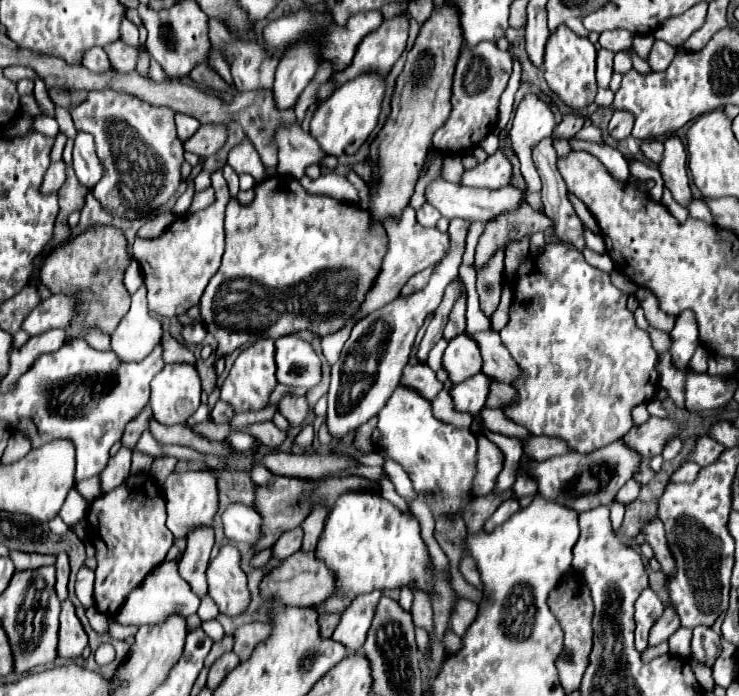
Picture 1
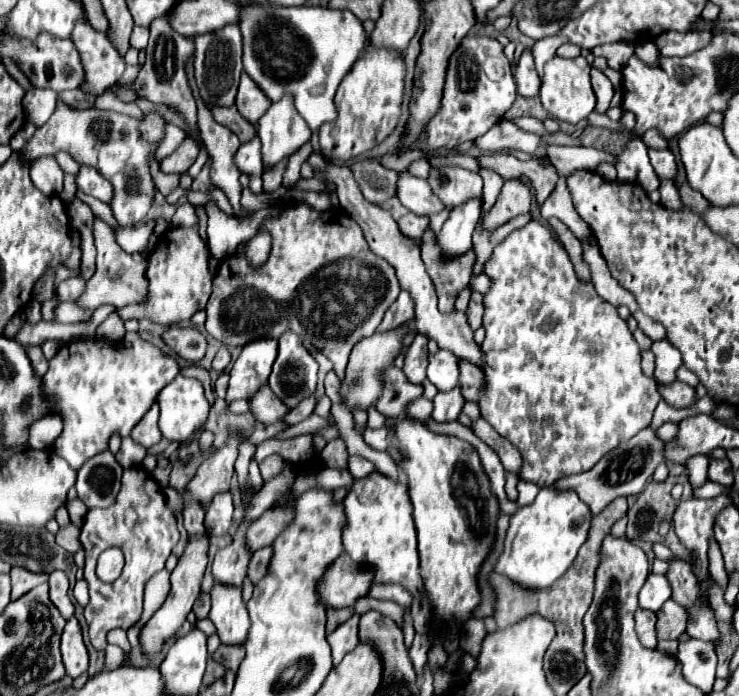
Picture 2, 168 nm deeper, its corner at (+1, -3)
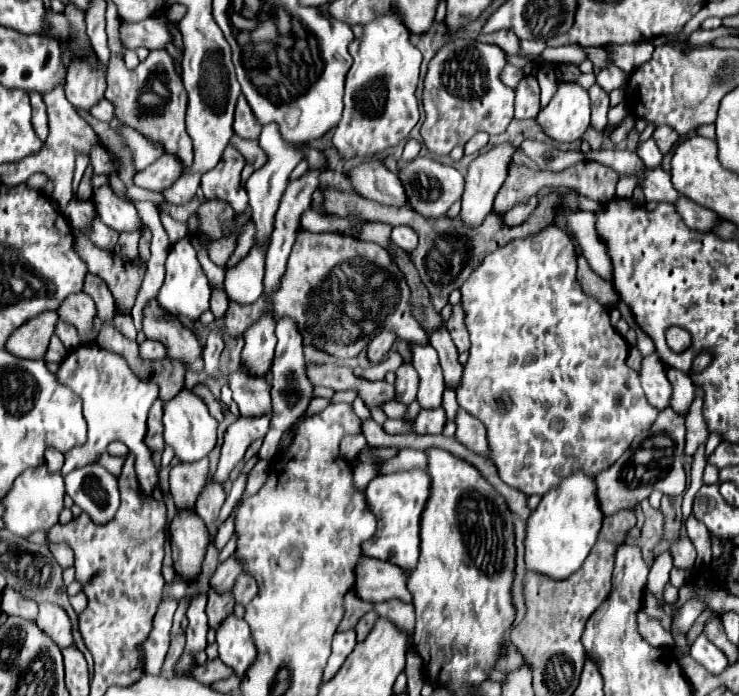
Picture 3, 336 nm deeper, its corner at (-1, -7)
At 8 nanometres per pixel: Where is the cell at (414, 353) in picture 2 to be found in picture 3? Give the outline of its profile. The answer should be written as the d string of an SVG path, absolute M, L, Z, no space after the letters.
M405 363L395 371L395 375L397 375L397 379L395 379L395 401L411 405L415 401L417 385L419 385L417 371L411 367L411 363Z

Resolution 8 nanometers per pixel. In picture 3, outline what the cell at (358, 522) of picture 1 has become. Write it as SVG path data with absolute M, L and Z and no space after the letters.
M411 469L377 475L365 489L365 495L369 509L377 515L377 533L363 543L363 555L395 561L397 567L413 571L419 559L421 511L425 509L425 499L429 499L429 473L423 469Z

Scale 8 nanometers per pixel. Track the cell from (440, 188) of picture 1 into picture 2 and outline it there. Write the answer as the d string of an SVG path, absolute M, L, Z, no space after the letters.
M403 173L399 179L399 201L417 215L433 215L447 209L445 203L439 203L437 195L431 195L431 187L425 179Z

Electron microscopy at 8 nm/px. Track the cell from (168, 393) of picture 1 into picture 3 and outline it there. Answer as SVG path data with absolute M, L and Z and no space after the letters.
M183 389L177 397L165 403L163 425L165 425L165 443L171 445L175 449L175 455L185 463L193 463L207 457L211 449L217 445L217 421L209 415L205 401L189 389Z

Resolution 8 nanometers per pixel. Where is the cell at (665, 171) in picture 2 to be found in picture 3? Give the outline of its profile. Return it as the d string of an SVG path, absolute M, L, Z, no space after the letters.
M647 139L645 143L637 145L637 151L635 151L635 153L637 153L639 159L645 163L645 167L659 167L659 165L661 165L663 155L661 155L661 151L657 149L657 145L655 145L653 139Z

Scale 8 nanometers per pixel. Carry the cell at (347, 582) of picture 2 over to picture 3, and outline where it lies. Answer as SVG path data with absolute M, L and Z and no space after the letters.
M365 557L357 567L355 589L363 601L381 603L389 599L399 599L403 603L411 603L409 589L405 587L407 577L409 573L401 571L401 567L393 563Z

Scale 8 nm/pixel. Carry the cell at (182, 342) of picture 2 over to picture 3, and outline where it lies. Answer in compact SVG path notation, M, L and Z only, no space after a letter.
M145 339L141 345L139 345L139 357L141 359L147 359L147 361L155 361L155 359L163 359L165 357L165 347L157 341L149 341Z

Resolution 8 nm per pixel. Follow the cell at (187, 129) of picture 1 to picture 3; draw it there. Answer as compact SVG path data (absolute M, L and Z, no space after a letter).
M121 127L119 135L123 137L125 147L131 151L131 159L133 159L135 171L141 171L141 169L149 167L153 161L157 161L163 155L161 145L155 145L153 141L149 141L141 133L133 131L131 127Z

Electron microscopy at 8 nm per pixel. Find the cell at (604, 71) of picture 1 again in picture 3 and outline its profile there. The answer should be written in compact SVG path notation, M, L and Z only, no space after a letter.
M593 85L589 89L589 99L591 99L591 127L597 131L603 131L607 127L609 95L599 85Z

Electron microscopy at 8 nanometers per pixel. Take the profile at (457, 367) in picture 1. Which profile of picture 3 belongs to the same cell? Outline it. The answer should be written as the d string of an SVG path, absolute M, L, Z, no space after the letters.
M409 343L411 349L411 363L419 375L419 391L417 391L417 403L421 409L435 409L441 405L445 381L441 375L441 365L437 359L437 351L433 351L431 345L417 345Z

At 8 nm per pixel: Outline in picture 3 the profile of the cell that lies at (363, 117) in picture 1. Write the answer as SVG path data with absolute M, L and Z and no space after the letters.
M393 5L363 29L363 35L349 45L353 65L345 79L343 119L333 135L333 145L345 159L373 157L387 147L395 147L419 121L415 89L419 81L421 51L411 43L411 33L399 9Z

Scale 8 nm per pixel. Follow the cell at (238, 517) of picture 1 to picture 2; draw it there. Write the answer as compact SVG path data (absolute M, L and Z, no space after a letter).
M221 493L207 507L205 527L209 535L223 537L223 535L229 535L231 525L233 525L233 499L229 493Z

